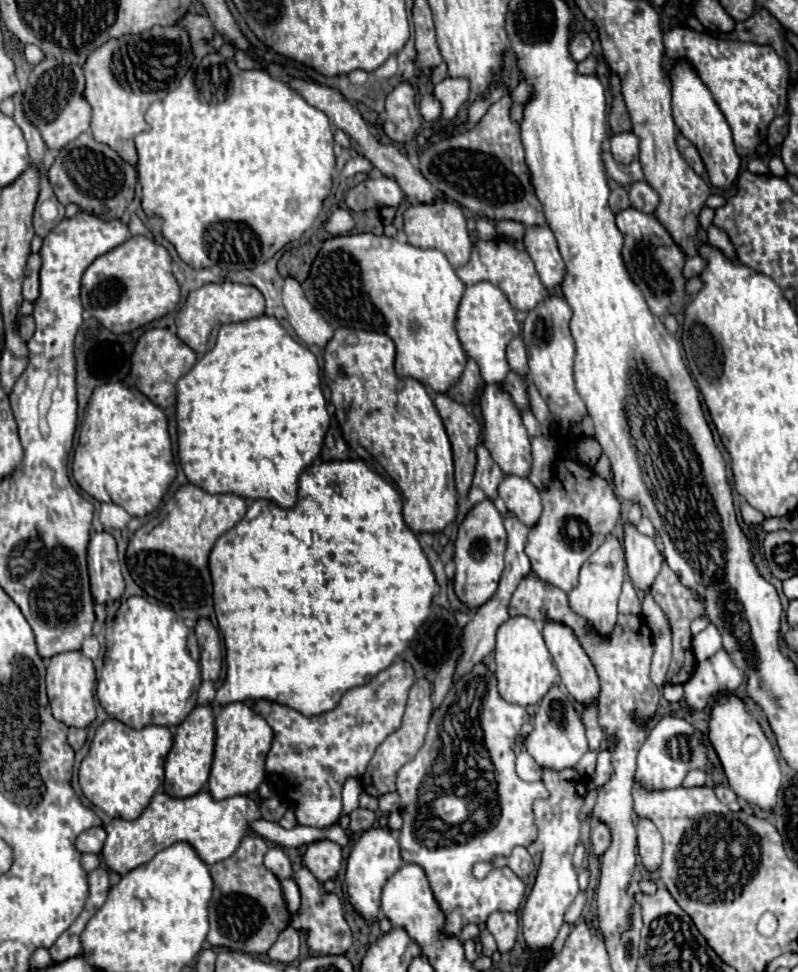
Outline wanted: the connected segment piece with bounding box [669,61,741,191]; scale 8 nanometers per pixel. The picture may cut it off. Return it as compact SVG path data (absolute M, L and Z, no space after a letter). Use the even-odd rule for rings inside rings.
M679 61L673 71L671 71L671 97L673 97L673 119L677 129L681 131L683 137L687 137L699 151L709 181L715 189L721 191L729 191L739 175L739 167L741 167L741 159L735 151L735 143L733 143L733 135L731 129L723 117L723 113L719 111L717 103L713 101L713 95L709 93L709 89L703 85L703 81L697 77L697 73L685 63Z

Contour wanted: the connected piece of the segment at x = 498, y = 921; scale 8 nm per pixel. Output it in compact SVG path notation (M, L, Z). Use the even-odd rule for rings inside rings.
M495 911L487 919L487 929L495 937L499 951L507 953L509 949L513 949L520 932L519 917L516 913Z

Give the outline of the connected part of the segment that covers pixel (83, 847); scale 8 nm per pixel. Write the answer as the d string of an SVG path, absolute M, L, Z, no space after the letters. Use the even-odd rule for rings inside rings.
M91 827L75 839L75 849L79 853L101 853L103 843L105 843L103 827Z

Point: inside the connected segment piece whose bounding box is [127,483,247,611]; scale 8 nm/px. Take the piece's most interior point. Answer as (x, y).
(167, 558)

